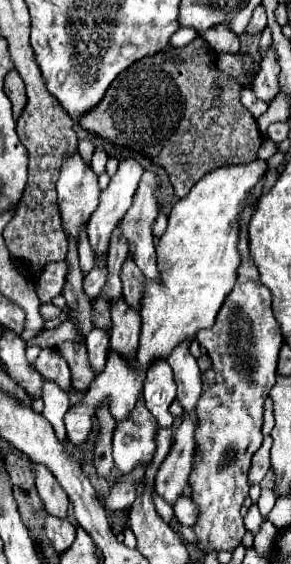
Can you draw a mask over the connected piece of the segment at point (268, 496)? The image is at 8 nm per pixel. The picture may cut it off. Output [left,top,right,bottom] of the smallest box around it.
[257,489,275,517]

